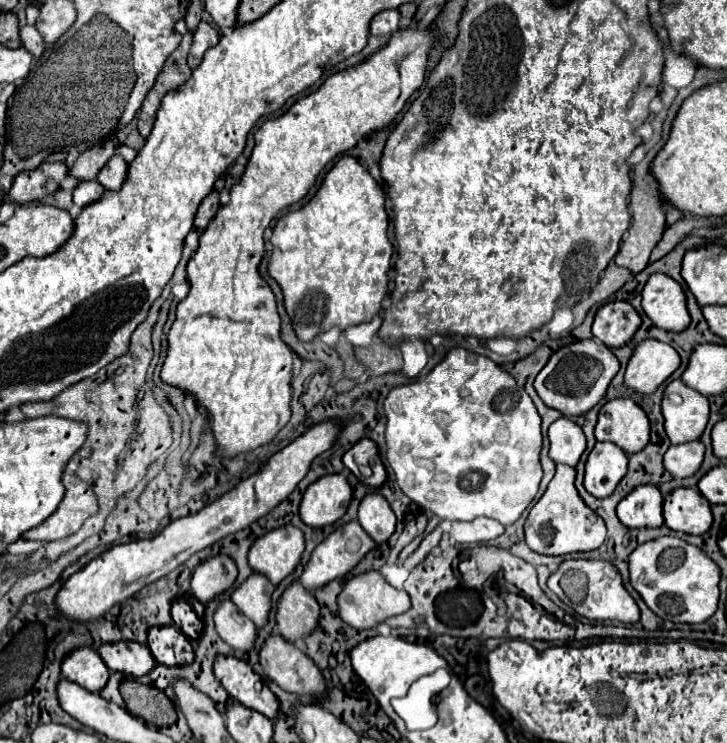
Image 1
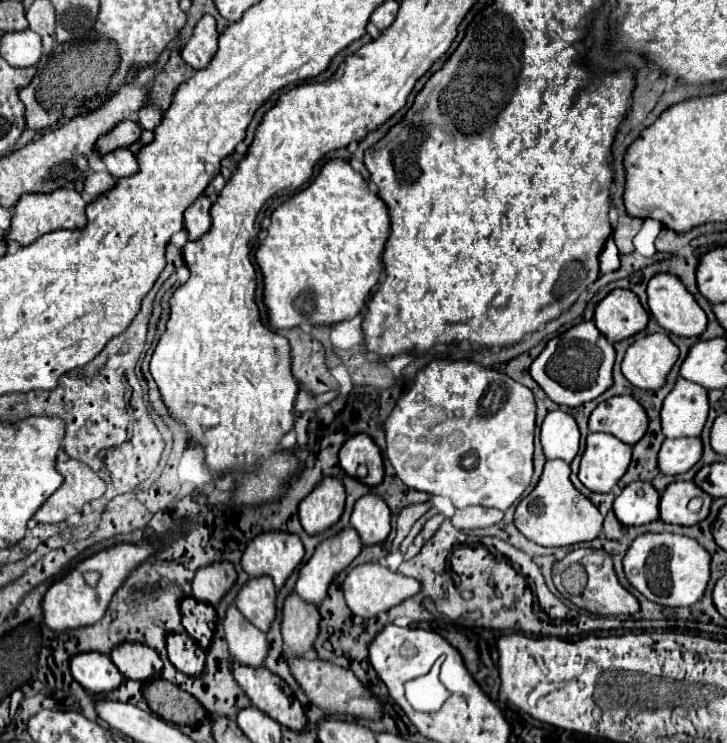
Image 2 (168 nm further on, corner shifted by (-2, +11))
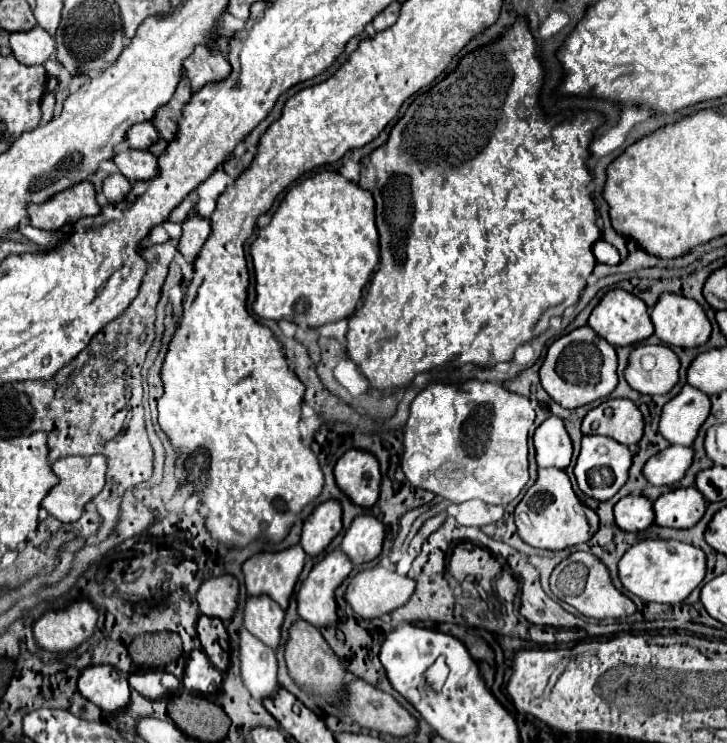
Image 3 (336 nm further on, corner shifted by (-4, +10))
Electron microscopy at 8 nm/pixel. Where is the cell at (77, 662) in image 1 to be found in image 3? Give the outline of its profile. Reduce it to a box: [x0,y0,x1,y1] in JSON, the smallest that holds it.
[77,666,131,716]

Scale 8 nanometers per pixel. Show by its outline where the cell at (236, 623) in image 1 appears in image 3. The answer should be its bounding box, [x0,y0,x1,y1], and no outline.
[239,628,277,702]

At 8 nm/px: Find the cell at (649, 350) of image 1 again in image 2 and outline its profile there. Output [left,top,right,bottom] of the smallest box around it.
[621,333,679,389]

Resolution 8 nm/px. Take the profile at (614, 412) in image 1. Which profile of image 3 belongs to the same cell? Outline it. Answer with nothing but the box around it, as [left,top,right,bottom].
[581,400,643,446]

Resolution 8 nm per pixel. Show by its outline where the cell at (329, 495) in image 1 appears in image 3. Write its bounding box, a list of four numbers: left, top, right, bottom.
[301,500,341,556]

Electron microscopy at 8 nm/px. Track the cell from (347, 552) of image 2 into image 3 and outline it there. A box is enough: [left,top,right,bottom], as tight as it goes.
[297,550,353,630]

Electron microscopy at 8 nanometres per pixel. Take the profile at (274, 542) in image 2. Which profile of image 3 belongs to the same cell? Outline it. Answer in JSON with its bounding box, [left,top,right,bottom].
[243,546,305,610]

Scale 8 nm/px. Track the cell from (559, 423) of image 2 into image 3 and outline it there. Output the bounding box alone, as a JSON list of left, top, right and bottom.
[533,418,573,470]

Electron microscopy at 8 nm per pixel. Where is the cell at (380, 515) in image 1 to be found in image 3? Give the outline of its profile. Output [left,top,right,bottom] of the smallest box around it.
[341,514,385,566]

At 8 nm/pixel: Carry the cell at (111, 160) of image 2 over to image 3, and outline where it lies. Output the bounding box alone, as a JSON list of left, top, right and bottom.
[113,150,159,182]

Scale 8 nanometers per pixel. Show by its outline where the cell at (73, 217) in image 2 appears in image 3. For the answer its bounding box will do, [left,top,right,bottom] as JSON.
[29,180,101,230]

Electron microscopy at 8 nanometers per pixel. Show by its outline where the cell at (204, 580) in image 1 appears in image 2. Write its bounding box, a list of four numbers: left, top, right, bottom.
[193,561,237,605]

